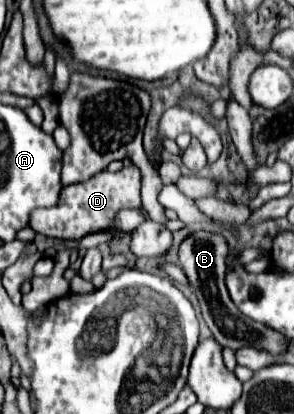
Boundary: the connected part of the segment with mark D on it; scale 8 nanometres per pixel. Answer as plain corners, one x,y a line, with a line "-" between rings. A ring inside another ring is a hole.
129,164
119,172
103,170
85,182
63,186
59,202
53,208
37,208
31,212
29,226
43,236
59,240
81,240
83,236
93,232
113,230
113,238
107,244
113,254
125,254
129,252
131,232
115,228
115,216
123,208
139,208
141,204
139,192
141,192
141,172
135,164

